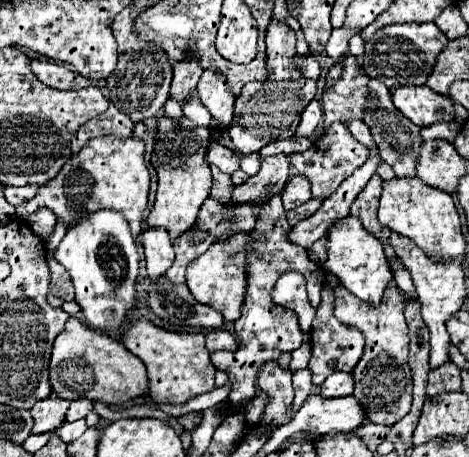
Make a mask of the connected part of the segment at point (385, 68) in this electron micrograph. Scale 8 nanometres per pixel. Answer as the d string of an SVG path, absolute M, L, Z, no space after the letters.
M391 24L381 28L367 44L363 54L363 68L369 78L383 80L391 90L395 86L423 86L433 72L439 52L449 44L449 38L433 24Z

